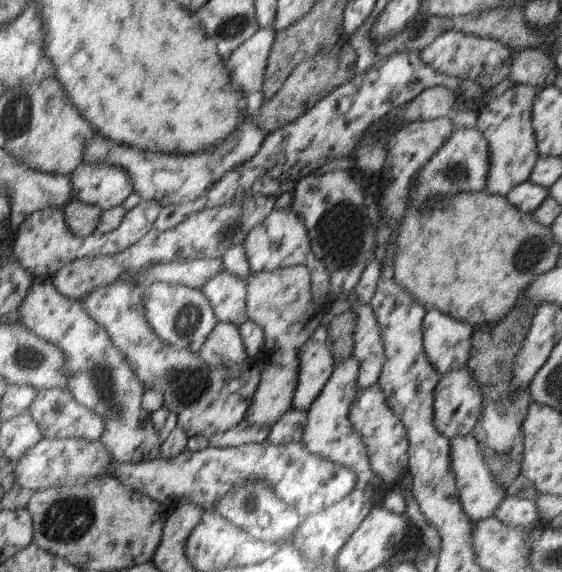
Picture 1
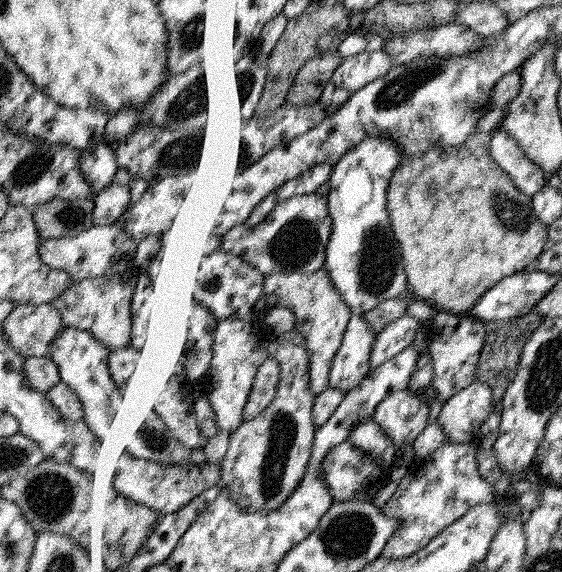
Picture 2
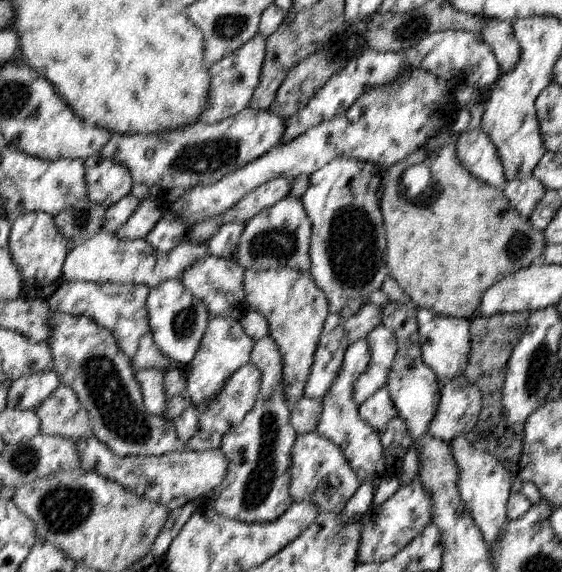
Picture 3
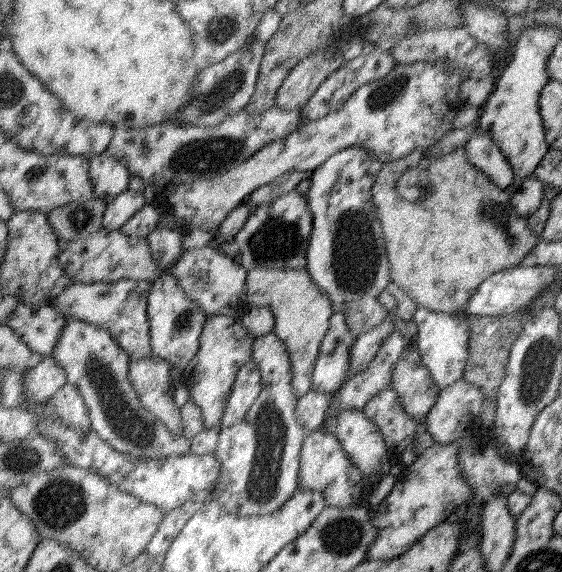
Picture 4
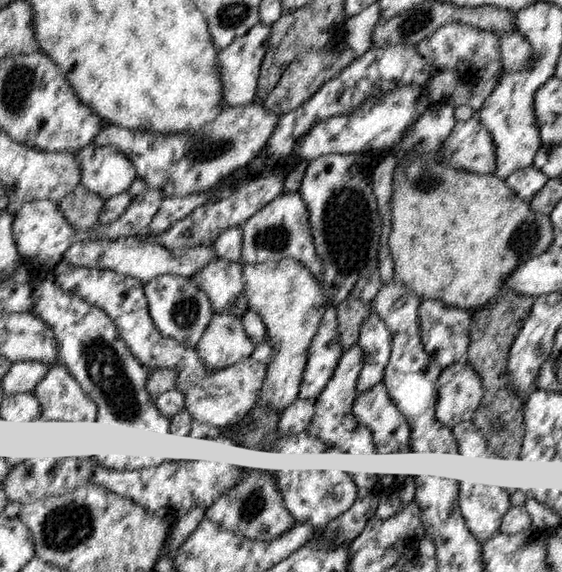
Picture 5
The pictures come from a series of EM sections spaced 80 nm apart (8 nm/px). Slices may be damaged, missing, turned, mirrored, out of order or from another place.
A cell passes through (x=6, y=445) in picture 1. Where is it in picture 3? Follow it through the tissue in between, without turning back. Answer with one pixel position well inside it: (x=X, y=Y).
(x=15, y=426)

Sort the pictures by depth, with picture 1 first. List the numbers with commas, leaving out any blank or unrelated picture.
1, 5, 3, 4, 2

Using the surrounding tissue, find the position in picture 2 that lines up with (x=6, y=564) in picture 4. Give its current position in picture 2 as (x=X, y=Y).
(x=3, y=563)

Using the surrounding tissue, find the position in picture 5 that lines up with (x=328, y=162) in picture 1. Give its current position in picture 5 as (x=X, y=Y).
(x=328, y=150)

